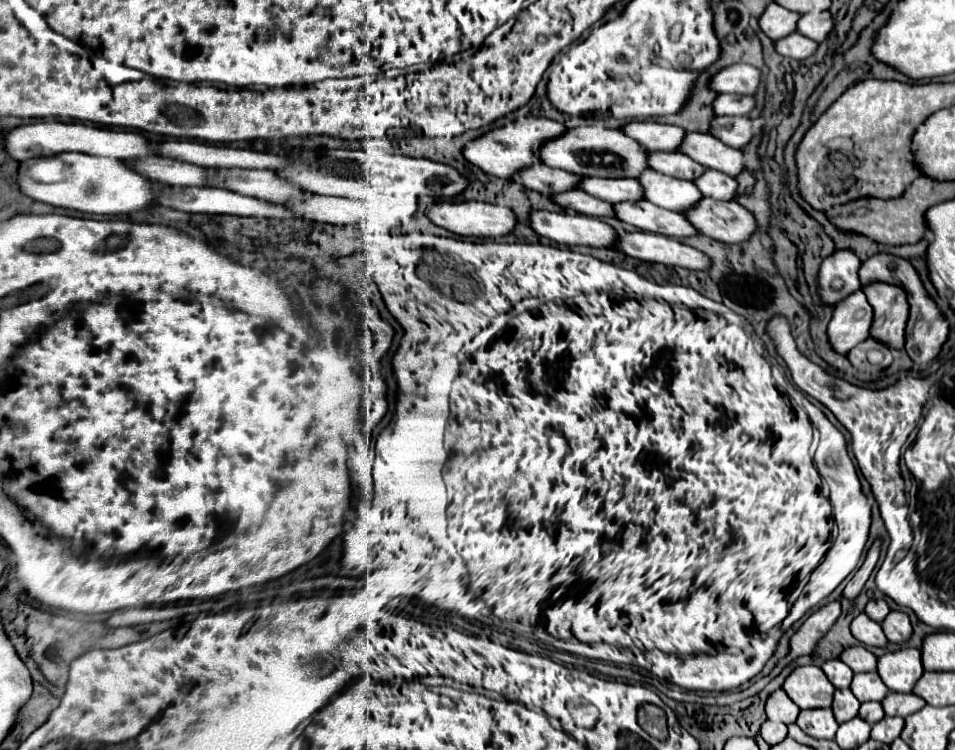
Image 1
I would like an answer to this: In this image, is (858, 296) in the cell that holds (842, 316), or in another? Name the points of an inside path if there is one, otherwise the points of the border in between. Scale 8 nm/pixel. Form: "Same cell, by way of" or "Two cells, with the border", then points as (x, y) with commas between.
Same cell, by way of (854, 308)

